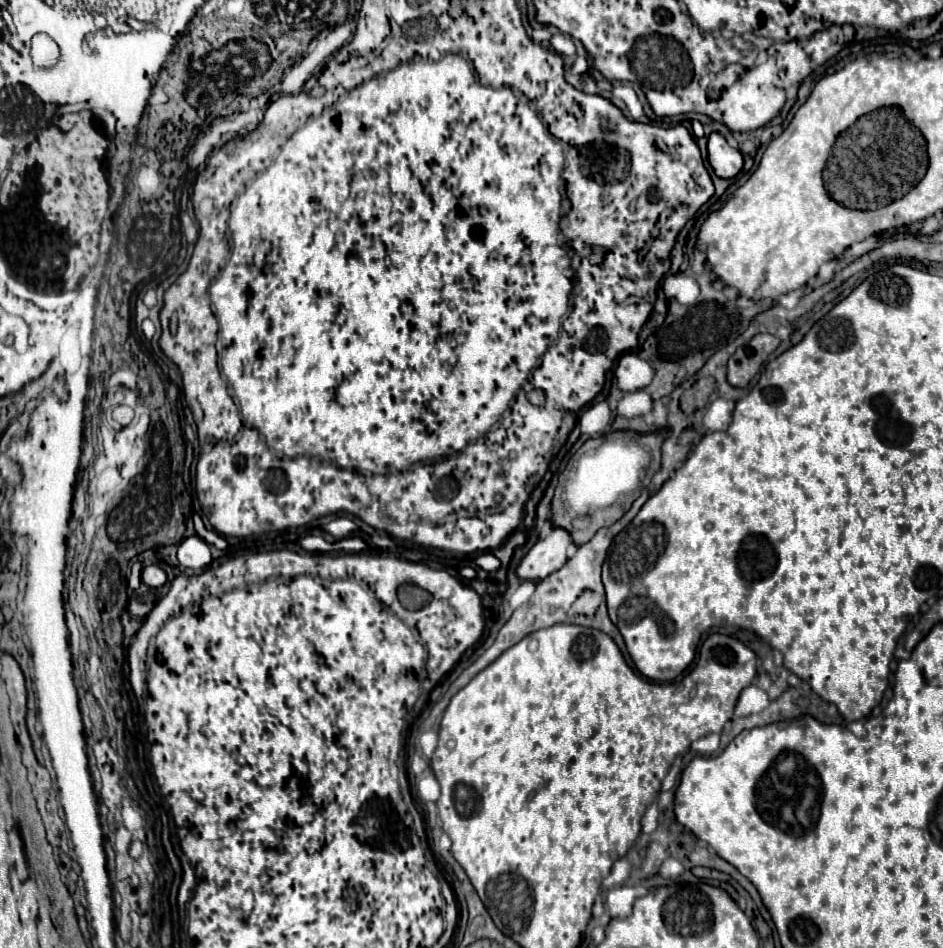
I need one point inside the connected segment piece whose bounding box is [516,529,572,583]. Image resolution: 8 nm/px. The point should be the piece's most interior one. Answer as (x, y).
(548, 555)

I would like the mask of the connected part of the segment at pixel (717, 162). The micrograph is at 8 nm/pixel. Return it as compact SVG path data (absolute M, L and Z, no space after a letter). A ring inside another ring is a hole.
M712 133L708 137L708 161L714 173L722 179L732 179L742 171L742 153L728 145L722 133Z

